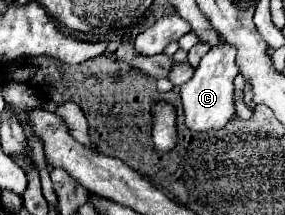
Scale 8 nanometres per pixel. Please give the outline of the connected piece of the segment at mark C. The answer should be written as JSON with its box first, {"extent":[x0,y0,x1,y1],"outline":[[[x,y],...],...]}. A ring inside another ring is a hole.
{"extent":[180,41,240,131],"outline":[[[220,41],[200,59],[194,77],[180,87],[188,129],[210,131],[224,127],[230,121],[230,117],[236,113],[232,93],[234,93],[234,77],[238,73],[240,69],[236,65],[236,47],[230,45],[228,41]]]}

